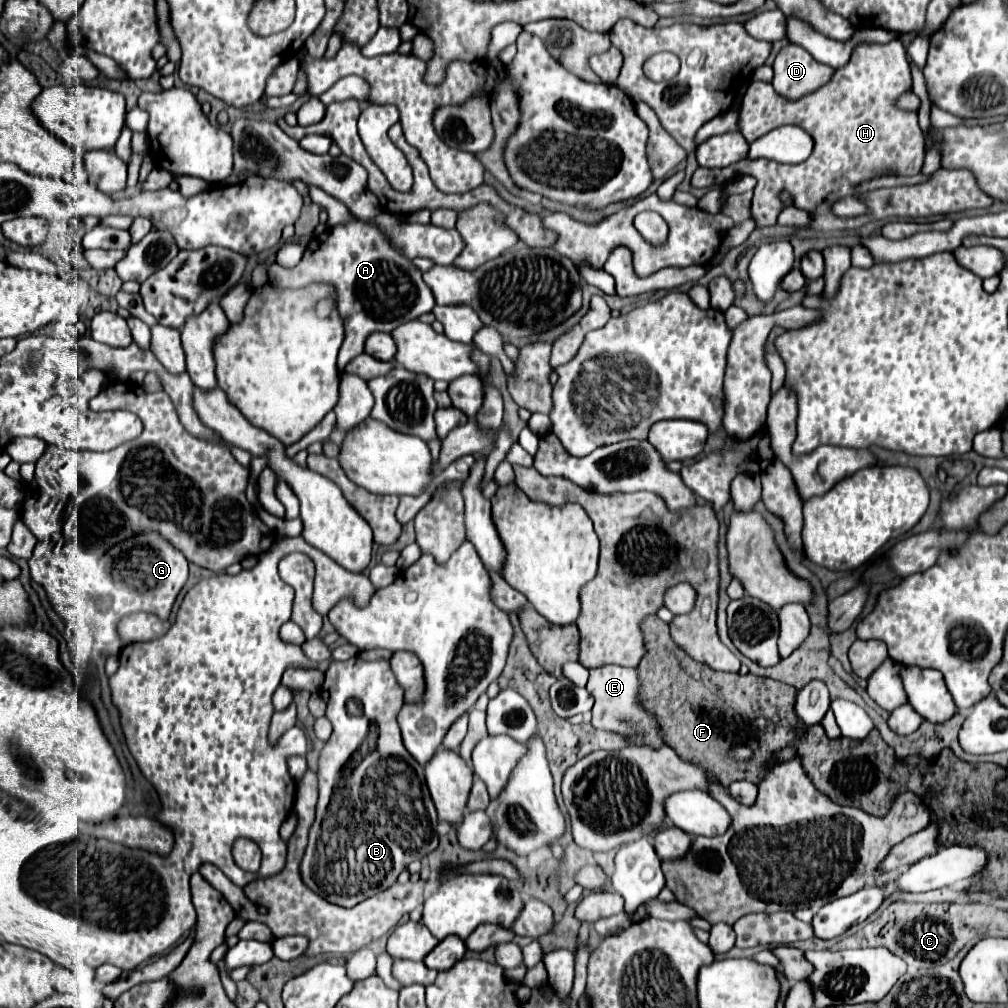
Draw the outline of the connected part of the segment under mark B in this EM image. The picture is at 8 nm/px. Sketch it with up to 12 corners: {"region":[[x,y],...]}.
{"region":[[332,661],[300,877],[340,907],[438,847],[390,663]]}

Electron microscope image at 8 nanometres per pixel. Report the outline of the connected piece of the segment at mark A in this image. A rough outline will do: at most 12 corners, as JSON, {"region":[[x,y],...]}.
{"region":[[360,221],[314,237],[270,283],[336,287],[340,371],[370,333],[436,303],[412,261]]}

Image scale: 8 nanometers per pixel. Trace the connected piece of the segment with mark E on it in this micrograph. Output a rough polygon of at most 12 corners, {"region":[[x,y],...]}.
{"region":[[590,669],[592,725],[662,747],[658,723],[636,701],[638,671]]}

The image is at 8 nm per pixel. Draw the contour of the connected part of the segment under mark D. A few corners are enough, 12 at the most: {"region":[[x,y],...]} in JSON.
{"region":[[792,43],[780,49],[772,85],[798,99],[828,83],[832,67]]}

